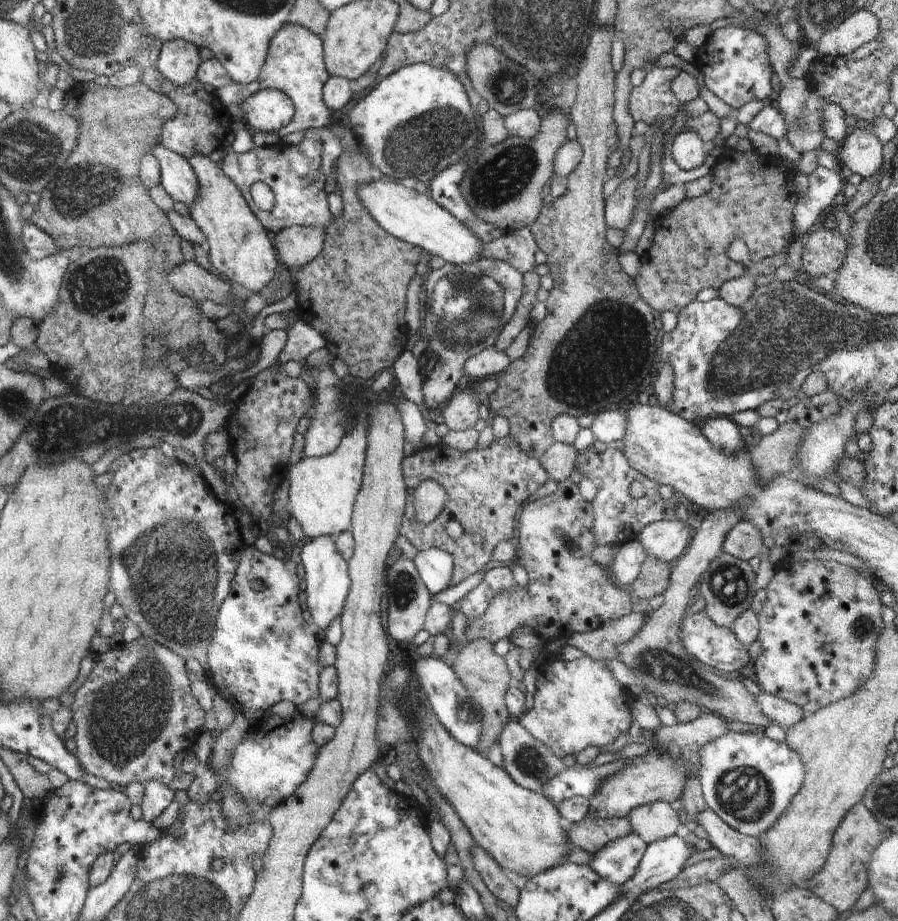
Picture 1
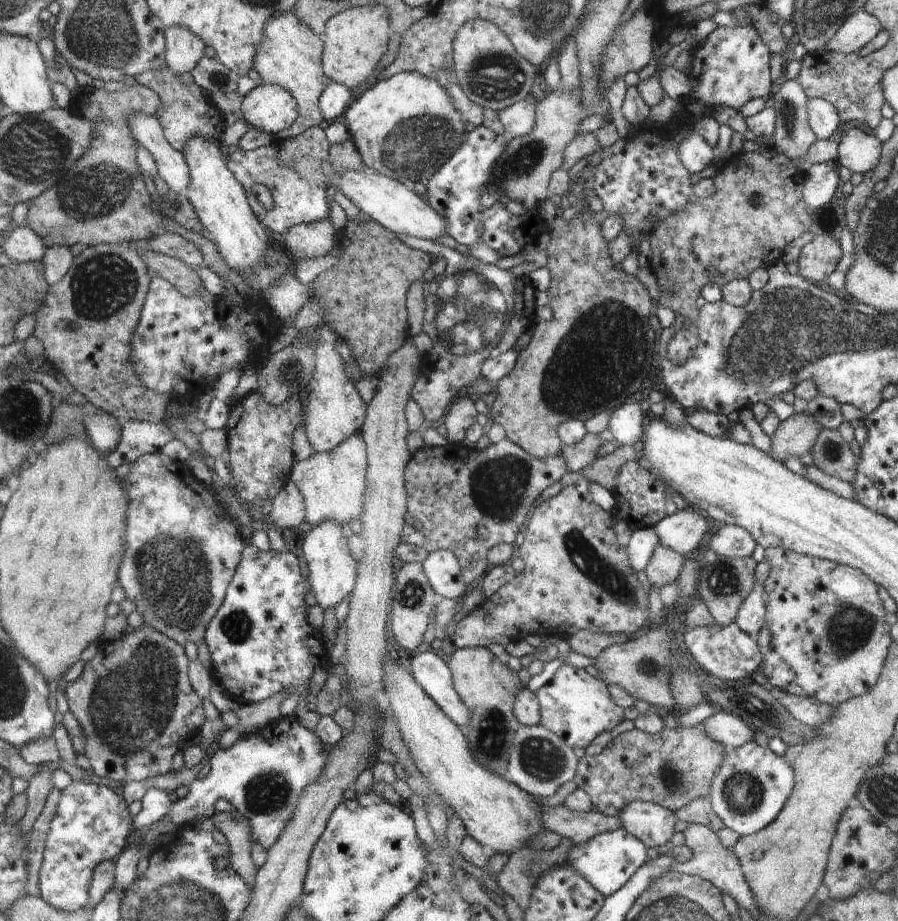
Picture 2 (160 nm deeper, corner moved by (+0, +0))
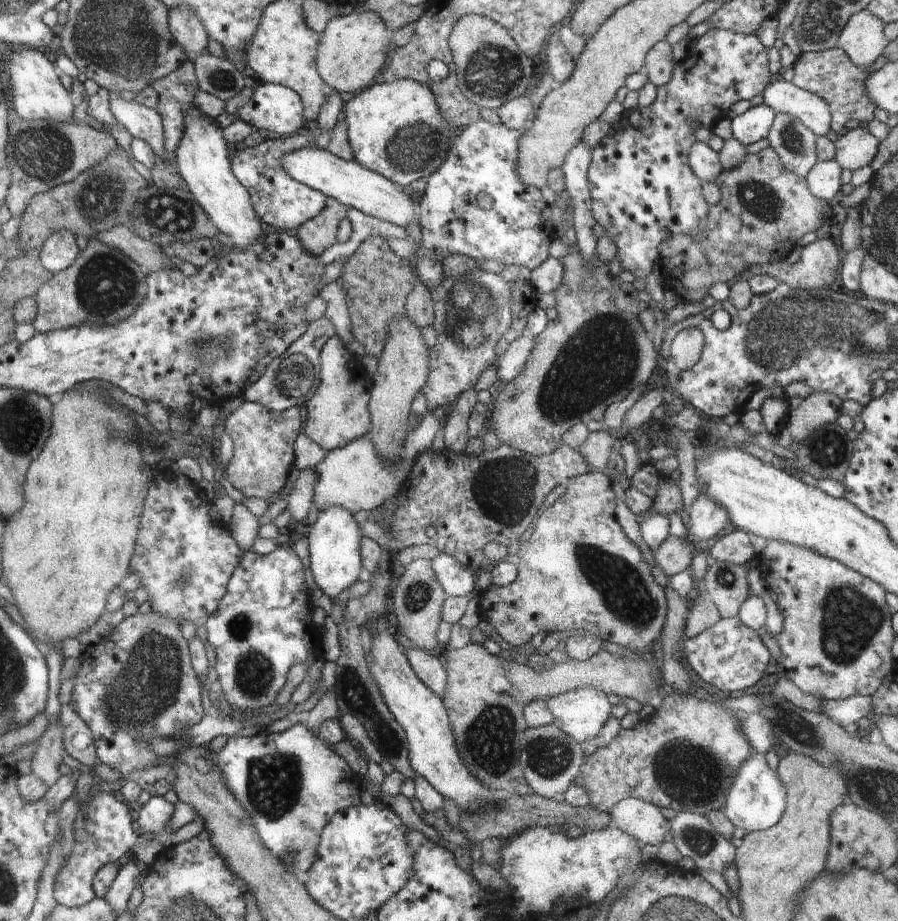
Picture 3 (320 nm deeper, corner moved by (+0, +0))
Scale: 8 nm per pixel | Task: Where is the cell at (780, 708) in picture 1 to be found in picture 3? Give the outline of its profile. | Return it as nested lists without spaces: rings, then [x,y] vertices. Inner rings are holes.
[[[854,695],[845,699],[821,700],[822,713],[842,725],[849,735],[857,734],[858,723],[866,721],[873,714],[872,695]]]

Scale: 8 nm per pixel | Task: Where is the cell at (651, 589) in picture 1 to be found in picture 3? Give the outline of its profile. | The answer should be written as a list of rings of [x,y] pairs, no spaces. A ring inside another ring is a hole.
[[[670,535],[654,551],[656,564],[669,576],[677,575],[690,566],[690,546],[684,537]]]

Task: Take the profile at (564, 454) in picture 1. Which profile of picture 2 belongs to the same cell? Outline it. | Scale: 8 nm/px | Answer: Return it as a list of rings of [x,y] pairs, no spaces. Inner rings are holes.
[[[596,433],[586,436],[574,446],[567,446],[561,452],[567,462],[568,473],[580,472],[602,453],[602,442]]]

